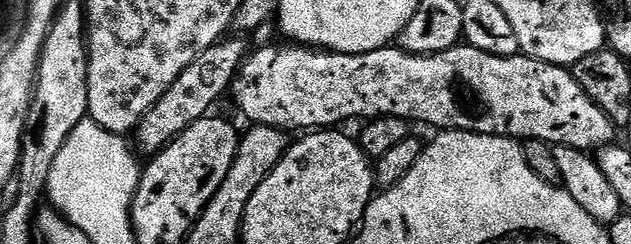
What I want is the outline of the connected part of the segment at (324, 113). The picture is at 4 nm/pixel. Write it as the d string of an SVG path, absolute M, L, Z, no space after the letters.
M285 43L282 49L276 49L273 45L267 46L266 49L256 49L254 48L246 56L245 62L237 70L237 75L234 77L231 86L231 97L237 100L237 105L241 108L242 115L253 125L266 125L267 127L275 127L282 131L290 131L289 129L320 131L326 127L340 126L340 121L349 121L352 117L361 117L360 119L402 117L403 120L410 123L422 121L425 125L434 125L434 130L437 131L462 129L468 133L482 133L483 135L491 135L492 137L512 137L514 139L520 139L522 142L541 140L552 147L562 145L563 147L575 147L576 149L584 149L586 151L598 151L607 145L614 144L615 141L615 137L613 137L615 126L611 118L588 97L583 87L573 77L572 72L564 65L543 63L539 59L531 59L524 55L515 57L491 55L487 51L479 51L474 45L468 43L459 44L454 49L448 49L442 53L427 55L426 57L423 55L411 55L396 47L376 49L370 53L360 53L359 55L318 51L312 47L306 47L296 43Z

